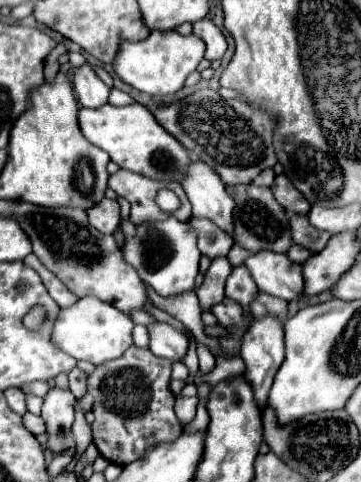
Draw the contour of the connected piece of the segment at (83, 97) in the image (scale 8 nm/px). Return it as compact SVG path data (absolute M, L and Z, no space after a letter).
M83 63L73 71L73 91L81 107L97 109L107 103L109 87L97 77L95 69L89 63Z

